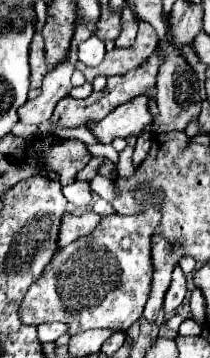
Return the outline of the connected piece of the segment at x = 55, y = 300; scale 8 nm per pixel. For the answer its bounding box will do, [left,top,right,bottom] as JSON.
[20,186,162,334]

